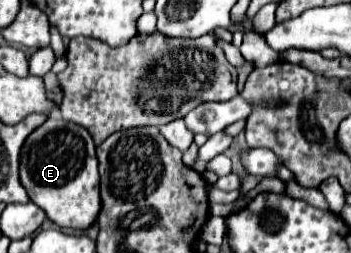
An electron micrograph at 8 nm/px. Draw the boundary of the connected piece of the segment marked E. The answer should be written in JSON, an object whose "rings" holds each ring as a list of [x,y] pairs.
{"rings":[[[50,115],[32,131],[20,151],[20,183],[32,203],[36,203],[50,221],[68,229],[88,229],[100,207],[96,147],[86,129],[62,117]]]}

